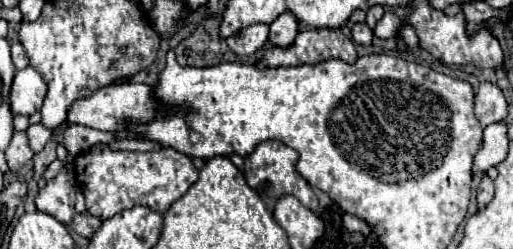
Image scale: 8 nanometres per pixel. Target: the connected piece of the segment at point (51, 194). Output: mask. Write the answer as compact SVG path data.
M63 168L57 178L49 180L47 186L39 190L39 194L35 198L35 206L41 212L47 212L47 214L55 216L61 224L71 226L73 216L75 216L71 190L73 190L73 186L71 186L71 172Z

